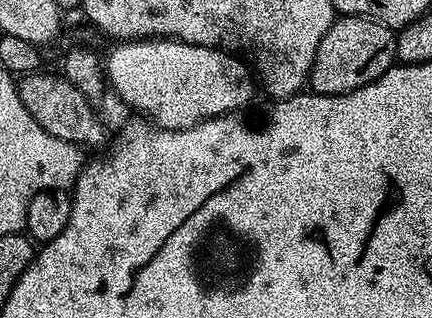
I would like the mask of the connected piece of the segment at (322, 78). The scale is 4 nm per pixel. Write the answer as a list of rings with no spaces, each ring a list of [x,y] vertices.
[[[341,16],[334,19],[331,30],[319,42],[308,87],[319,96],[342,96],[364,84],[375,82],[397,60],[397,38],[394,29],[370,20],[367,16]]]

